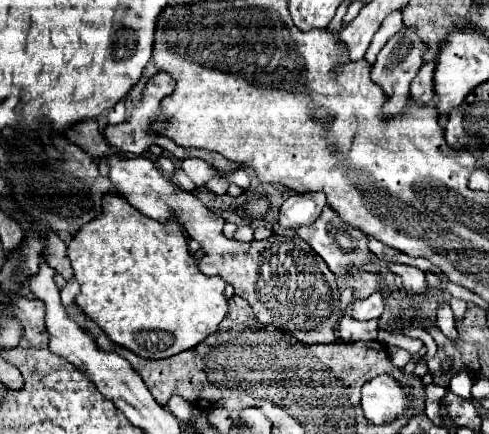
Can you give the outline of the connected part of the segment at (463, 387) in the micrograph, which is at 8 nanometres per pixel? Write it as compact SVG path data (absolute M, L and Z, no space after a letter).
M463 368L451 378L449 390L461 398L471 398L471 384L473 384L473 374L467 368Z

